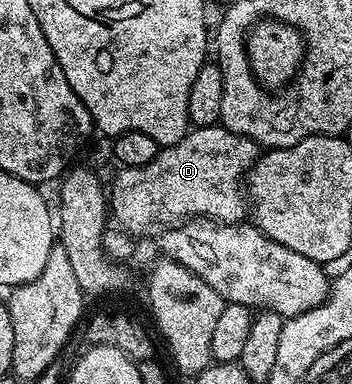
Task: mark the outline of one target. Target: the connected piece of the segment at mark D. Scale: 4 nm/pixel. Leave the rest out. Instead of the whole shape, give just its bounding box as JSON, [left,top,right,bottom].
[108,124,259,236]

